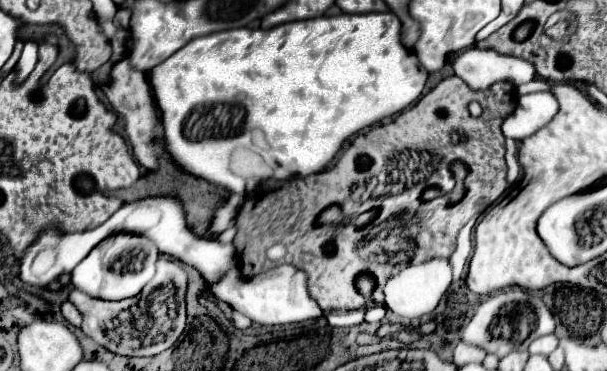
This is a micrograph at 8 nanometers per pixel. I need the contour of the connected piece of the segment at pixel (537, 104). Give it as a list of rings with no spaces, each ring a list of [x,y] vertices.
[[[536,91],[522,95],[514,113],[508,115],[502,123],[502,133],[508,139],[522,141],[538,129],[542,129],[544,125],[548,125],[558,113],[558,109],[560,105],[552,91]]]

